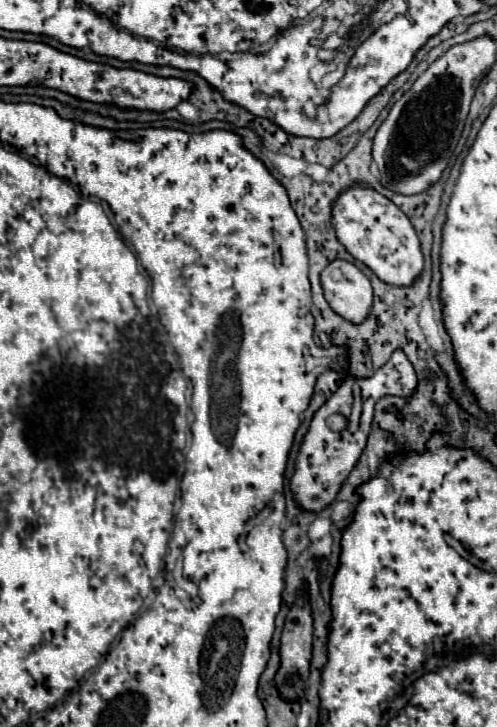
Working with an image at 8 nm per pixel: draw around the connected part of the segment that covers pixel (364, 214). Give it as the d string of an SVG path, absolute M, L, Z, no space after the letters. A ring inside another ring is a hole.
M360 183L344 189L332 205L332 227L346 251L390 285L412 285L424 267L418 235L408 217L382 193Z

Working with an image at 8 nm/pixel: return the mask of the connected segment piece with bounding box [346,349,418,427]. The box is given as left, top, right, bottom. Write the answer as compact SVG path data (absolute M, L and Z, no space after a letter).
M401 349L391 355L386 365L376 371L370 379L346 379L352 387L350 397L354 403L362 403L362 415L358 415L358 427L370 427L374 417L374 403L384 395L412 397L418 385L412 363Z

